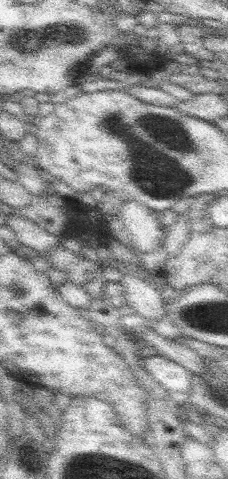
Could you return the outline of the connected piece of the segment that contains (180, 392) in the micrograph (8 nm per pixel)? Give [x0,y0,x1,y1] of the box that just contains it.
[145,355,192,401]

